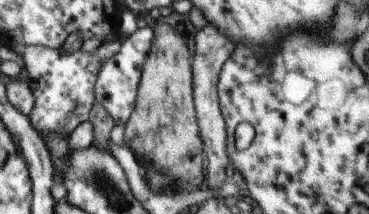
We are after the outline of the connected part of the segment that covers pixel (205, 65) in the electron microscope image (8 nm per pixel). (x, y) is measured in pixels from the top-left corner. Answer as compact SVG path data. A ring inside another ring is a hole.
M207 24L205 28L197 30L194 35L195 43L195 60L194 60L194 103L198 112L200 131L204 140L204 151L207 153L208 167L206 182L211 189L221 188L223 186L223 113L220 105L220 96L218 86L221 73L223 72L223 63L231 50L233 44L223 36L215 24Z

